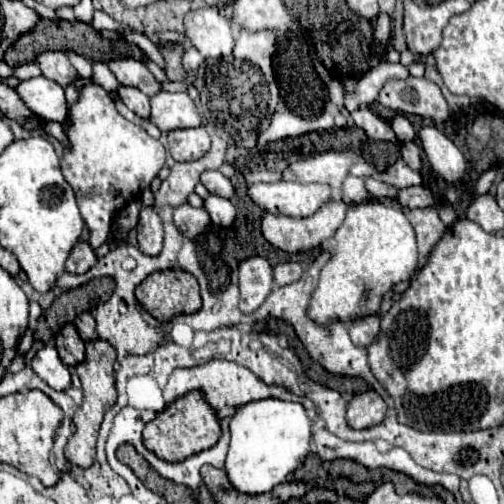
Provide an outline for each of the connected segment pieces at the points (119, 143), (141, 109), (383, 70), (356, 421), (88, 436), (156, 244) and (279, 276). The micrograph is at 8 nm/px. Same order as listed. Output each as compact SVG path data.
M96 83L80 91L78 101L70 107L64 131L70 147L64 147L60 167L78 199L84 225L90 233L88 243L96 249L106 243L114 217L126 207L128 199L124 193L142 193L158 177L158 171L166 163L166 149L140 125L124 119L110 95Z
M120 87L118 89L118 95L120 95L120 99L122 99L122 103L128 107L128 109L132 109L140 119L150 119L150 99L142 93L142 91L138 91L138 89L134 89L134 87Z
M380 61L376 67L372 67L362 79L358 79L358 85L352 93L344 93L344 107L348 113L368 107L378 99L378 93L386 79L406 79L408 69L400 63L384 63Z
M366 391L360 395L354 395L352 401L348 403L348 425L354 427L356 431L368 429L378 425L384 415L386 415L386 403L376 391Z
M94 339L86 343L86 361L76 365L76 373L82 381L84 389L84 403L74 413L74 425L76 431L66 443L66 459L82 469L90 467L96 461L96 437L100 431L100 423L104 413L116 403L116 381L114 381L114 363L116 363L116 349L106 339Z
M142 207L136 231L138 231L138 249L150 257L160 255L164 245L164 231L162 221L154 211L154 207Z
M280 263L274 267L274 281L276 285L290 285L294 281L298 281L302 275L302 267L300 263Z

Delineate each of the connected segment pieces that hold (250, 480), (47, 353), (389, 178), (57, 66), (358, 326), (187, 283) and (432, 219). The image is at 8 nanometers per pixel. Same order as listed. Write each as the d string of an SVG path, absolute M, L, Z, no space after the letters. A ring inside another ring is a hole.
M280 399L252 401L236 409L230 419L230 449L226 457L226 475L236 491L246 495L262 495L284 483L308 455L310 419L300 403Z
M52 345L42 347L36 357L32 359L32 369L34 373L44 379L54 391L66 391L68 387L72 387L72 379L70 379L70 371L68 367L60 361L56 349Z
M398 159L392 167L388 167L380 179L396 189L406 189L406 187L414 187L414 185L422 185L422 177L418 171L412 171L402 159Z
M46 51L36 57L36 63L40 65L44 77L60 83L62 87L68 87L76 79L80 79L78 71L72 67L70 59L62 51Z
M378 317L358 319L358 321L350 323L350 327L348 327L350 339L356 347L368 347L376 339L378 331L380 331L380 319Z
M166 269L148 275L136 287L136 299L160 323L178 315L196 313L202 307L198 281L182 269Z
M402 207L408 221L412 223L418 239L418 269L422 269L428 261L430 251L434 245L442 239L446 233L446 225L440 221L436 207L424 207L424 209L406 209Z

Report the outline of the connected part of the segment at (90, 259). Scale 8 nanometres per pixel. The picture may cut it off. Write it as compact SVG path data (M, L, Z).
M76 243L70 257L66 259L66 271L72 275L86 273L92 265L96 265L96 255L94 249L88 243Z

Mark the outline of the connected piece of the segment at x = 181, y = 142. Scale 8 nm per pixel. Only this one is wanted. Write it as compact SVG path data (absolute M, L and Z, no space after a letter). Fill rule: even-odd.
M176 129L168 133L170 155L174 161L194 161L210 151L210 135L206 129Z

